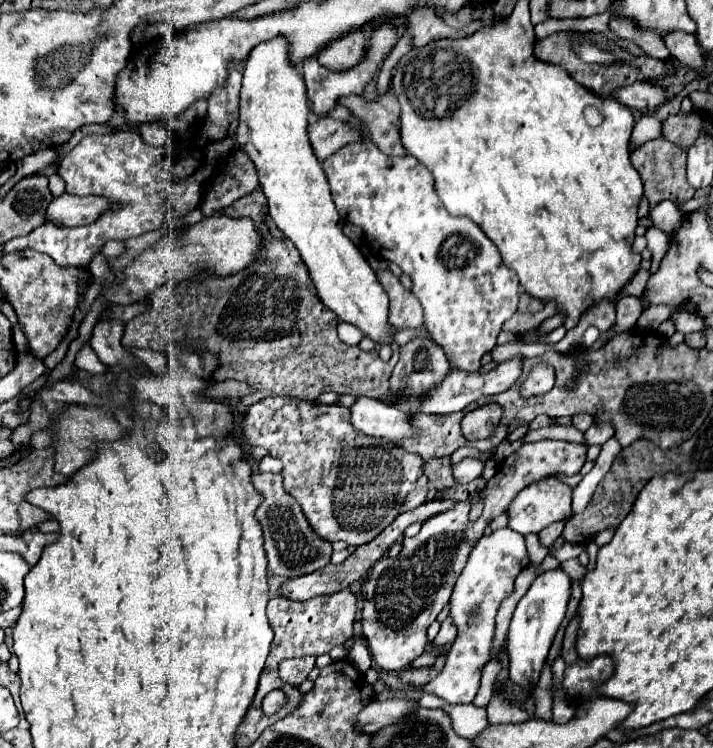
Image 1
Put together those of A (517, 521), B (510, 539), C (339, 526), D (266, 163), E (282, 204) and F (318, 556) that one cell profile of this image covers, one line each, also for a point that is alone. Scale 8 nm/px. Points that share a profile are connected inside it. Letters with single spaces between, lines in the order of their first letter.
A
B
C
D E
F

